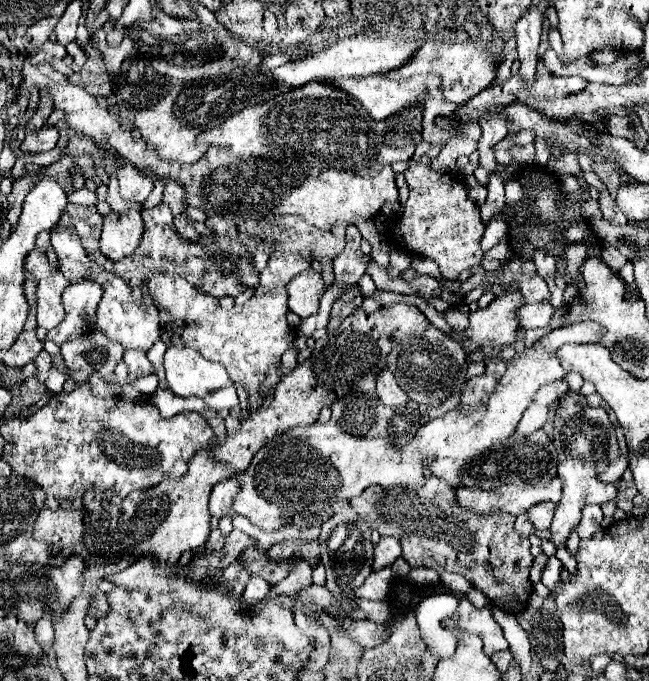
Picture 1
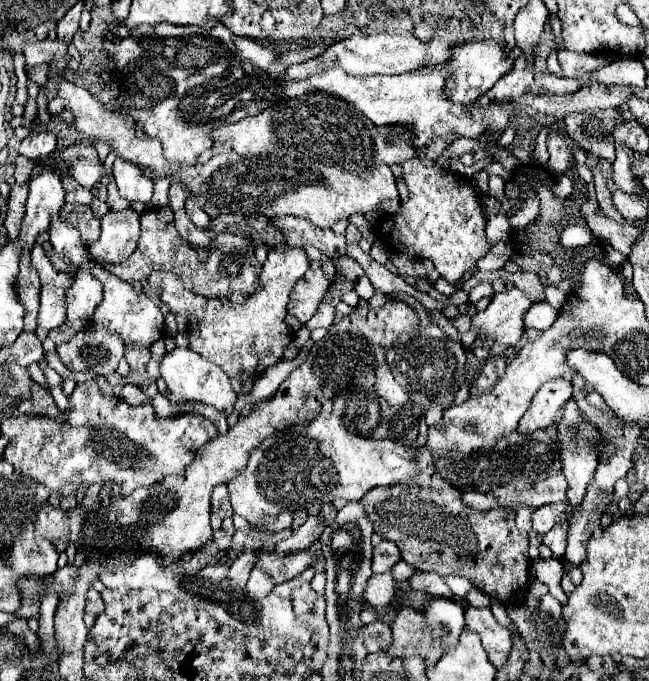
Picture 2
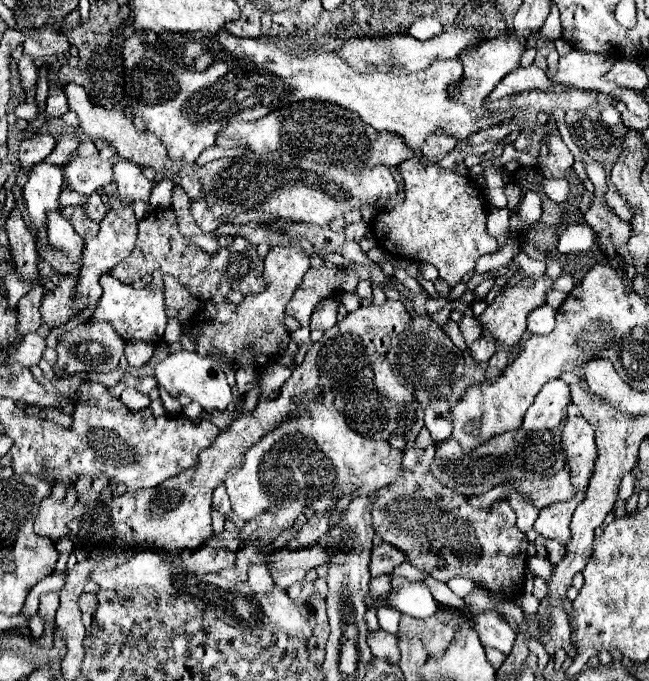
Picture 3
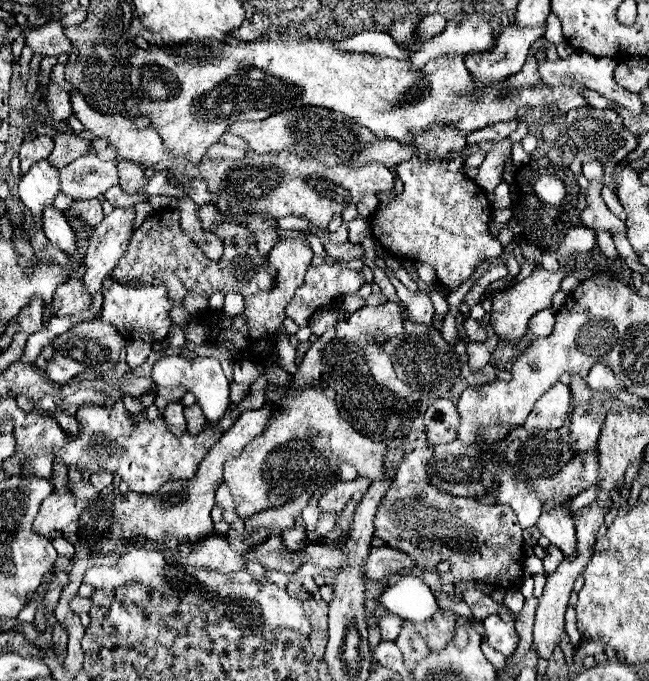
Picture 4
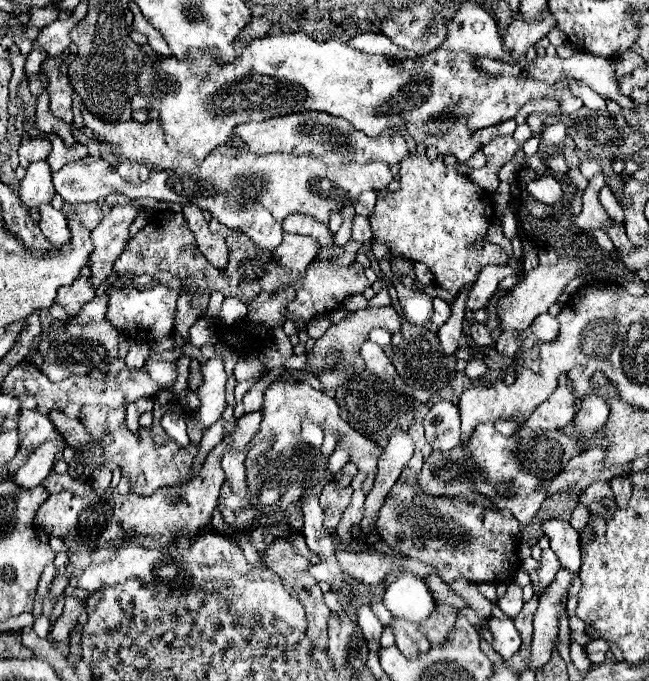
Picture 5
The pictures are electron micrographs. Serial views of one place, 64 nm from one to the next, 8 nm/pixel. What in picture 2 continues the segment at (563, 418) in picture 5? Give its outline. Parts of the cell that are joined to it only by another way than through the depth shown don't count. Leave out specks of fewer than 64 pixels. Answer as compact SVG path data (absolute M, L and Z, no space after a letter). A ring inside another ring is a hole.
M562 378L546 382L536 392L530 408L526 410L526 414L518 422L518 432L530 434L530 432L536 432L540 428L550 426L558 418L564 402L570 396L572 396L572 384L570 382L566 382Z

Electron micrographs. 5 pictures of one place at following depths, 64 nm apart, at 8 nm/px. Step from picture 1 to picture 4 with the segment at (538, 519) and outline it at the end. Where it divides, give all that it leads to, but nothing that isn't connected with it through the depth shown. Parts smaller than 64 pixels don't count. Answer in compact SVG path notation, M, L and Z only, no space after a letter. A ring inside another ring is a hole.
M596 485L577 495L569 504L562 504L550 512L542 512L536 528L546 536L554 546L558 546L566 558L572 558L576 552L576 532L572 513L596 499Z

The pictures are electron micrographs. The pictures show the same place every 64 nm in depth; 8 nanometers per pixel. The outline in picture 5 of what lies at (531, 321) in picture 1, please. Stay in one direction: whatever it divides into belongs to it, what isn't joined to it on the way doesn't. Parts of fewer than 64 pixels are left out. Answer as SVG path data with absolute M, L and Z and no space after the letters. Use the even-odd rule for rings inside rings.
M546 312L546 314L540 314L540 316L532 322L530 330L532 330L532 334L534 334L538 340L542 340L542 342L552 342L552 340L556 338L556 334L558 334L558 320L556 320L554 316L550 316L548 312Z

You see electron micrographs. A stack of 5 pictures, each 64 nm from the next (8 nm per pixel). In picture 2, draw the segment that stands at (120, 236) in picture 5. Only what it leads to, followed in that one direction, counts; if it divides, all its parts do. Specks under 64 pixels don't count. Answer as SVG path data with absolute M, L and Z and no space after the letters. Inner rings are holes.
M132 208L122 212L108 212L102 216L102 232L88 248L90 260L100 264L118 264L126 260L140 238L140 214ZM82 268L76 274L74 284L66 290L68 318L62 326L58 326L58 330L50 330L48 336L52 336L56 344L62 344L70 340L76 332L88 328L100 300L102 300L102 286L98 282L90 282L90 268Z

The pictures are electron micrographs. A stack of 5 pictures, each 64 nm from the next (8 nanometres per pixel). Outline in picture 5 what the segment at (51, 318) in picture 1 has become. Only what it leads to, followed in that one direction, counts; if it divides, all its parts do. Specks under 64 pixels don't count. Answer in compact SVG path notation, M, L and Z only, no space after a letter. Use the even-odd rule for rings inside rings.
M76 278L70 286L58 288L56 304L60 304L68 316L76 316L84 304L88 304L94 298L94 288L90 286L88 278Z

